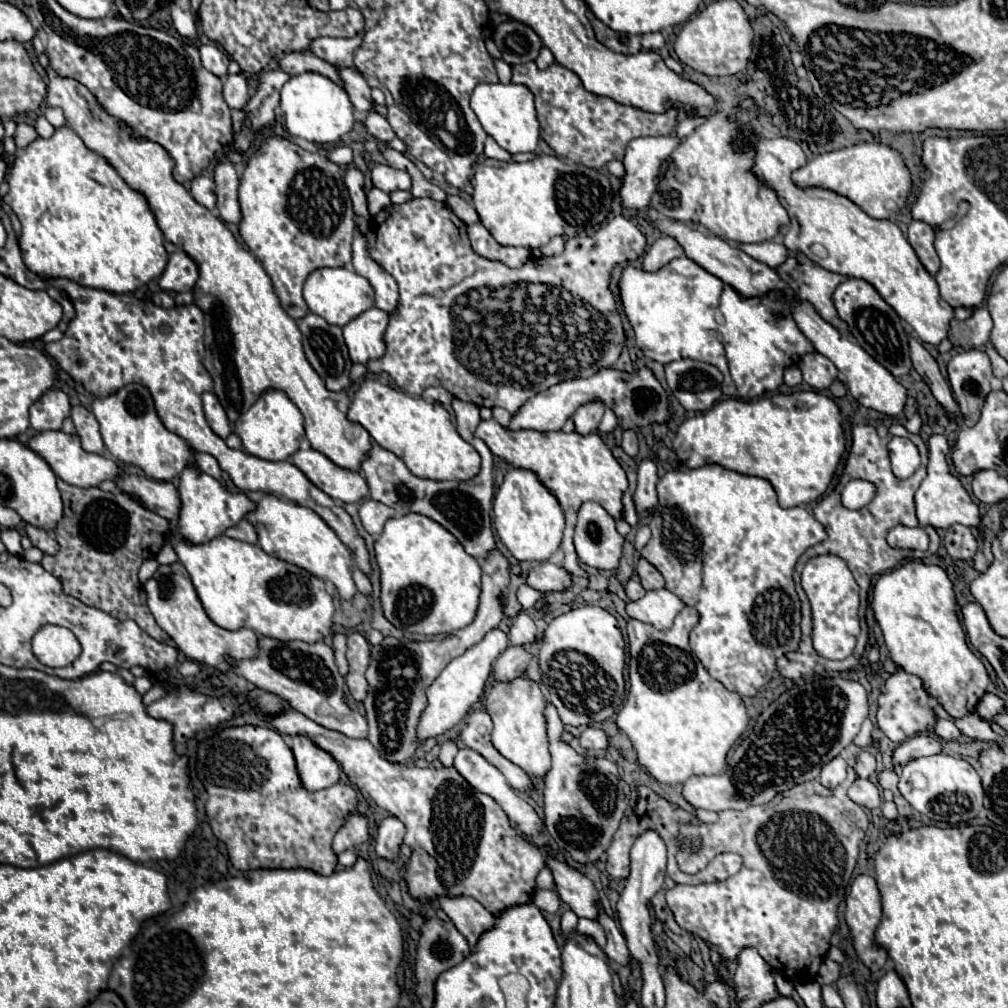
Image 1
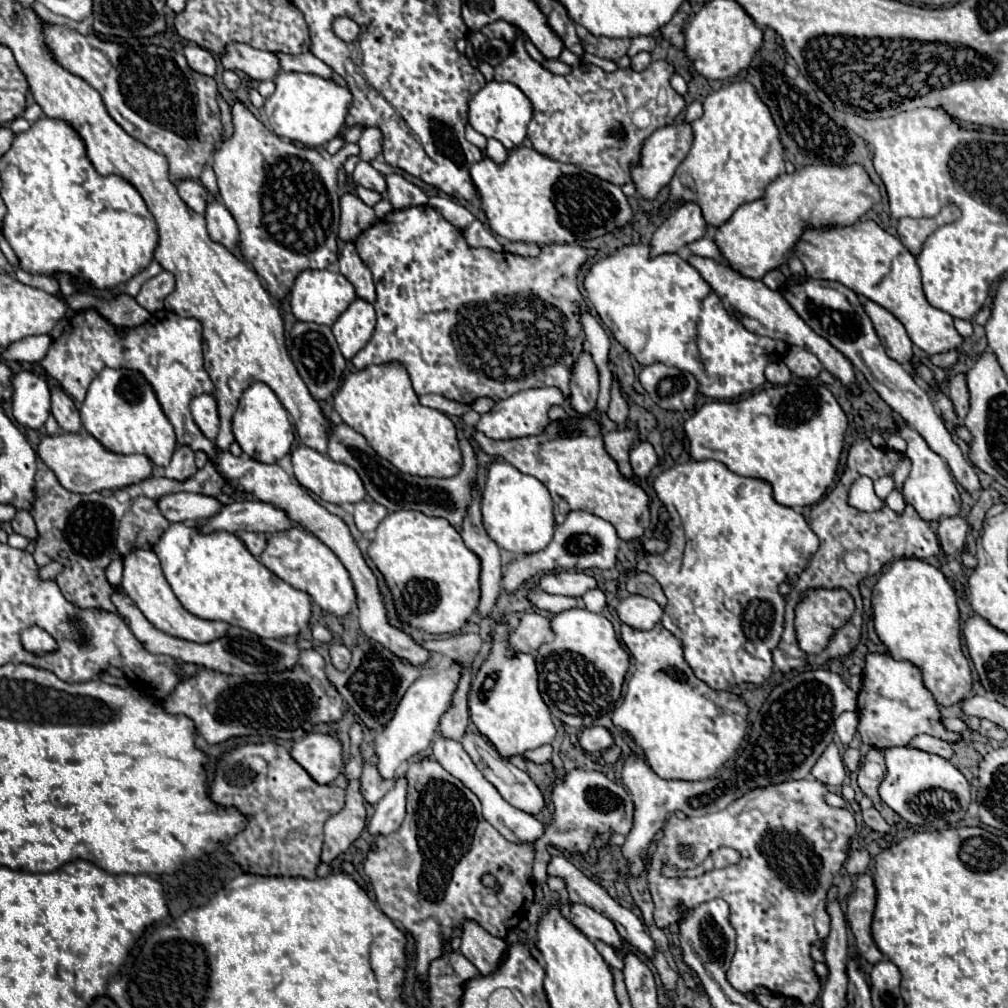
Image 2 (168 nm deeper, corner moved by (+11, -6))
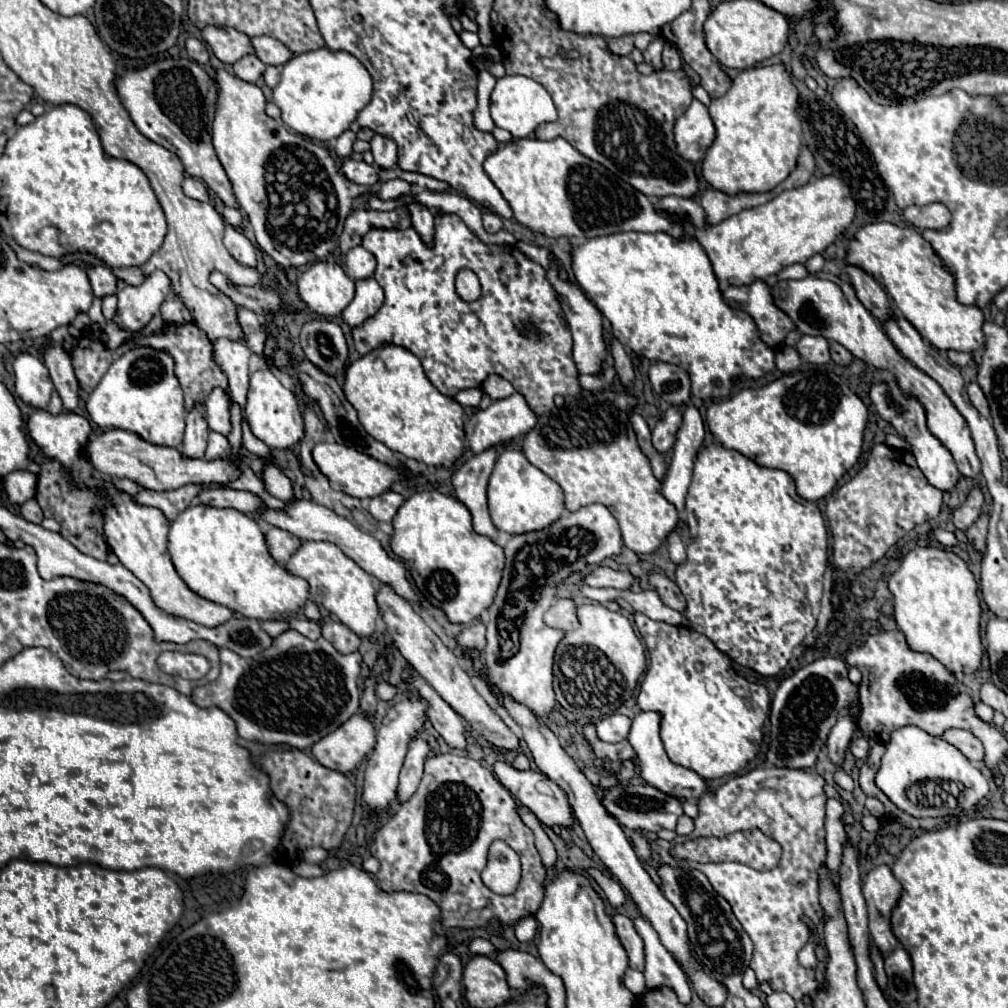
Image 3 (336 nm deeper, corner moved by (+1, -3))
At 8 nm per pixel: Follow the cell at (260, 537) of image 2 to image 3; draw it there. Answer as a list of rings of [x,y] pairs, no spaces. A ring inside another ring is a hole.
[[[271,528],[265,532],[265,540],[267,540],[267,548],[271,552],[271,556],[275,558],[277,564],[285,564],[291,556],[291,552],[295,552],[295,548],[299,546],[299,538],[285,532],[285,530],[279,530],[279,528]]]

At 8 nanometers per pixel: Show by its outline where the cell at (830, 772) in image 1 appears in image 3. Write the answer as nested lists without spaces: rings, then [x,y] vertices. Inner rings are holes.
[[[841,716],[837,720],[837,724],[835,724],[835,728],[829,734],[829,740],[827,740],[827,756],[839,768],[845,762],[845,750],[849,748],[849,742],[853,738],[855,728],[857,726],[855,726],[855,722],[849,716]]]

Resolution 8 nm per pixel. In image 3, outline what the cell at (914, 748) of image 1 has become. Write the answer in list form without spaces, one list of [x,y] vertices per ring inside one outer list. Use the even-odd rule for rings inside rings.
[[[951,728],[943,734],[943,740],[953,744],[969,762],[973,762],[973,764],[983,762],[983,744],[975,736],[971,736],[971,732]]]

